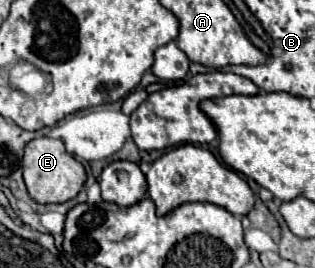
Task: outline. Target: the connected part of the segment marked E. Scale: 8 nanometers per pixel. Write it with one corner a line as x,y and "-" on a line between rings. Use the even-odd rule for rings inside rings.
35,138
25,146
23,158
23,178
29,190
29,196
37,204
63,204
75,198
85,182
85,168
77,162
67,150
61,140
55,138

